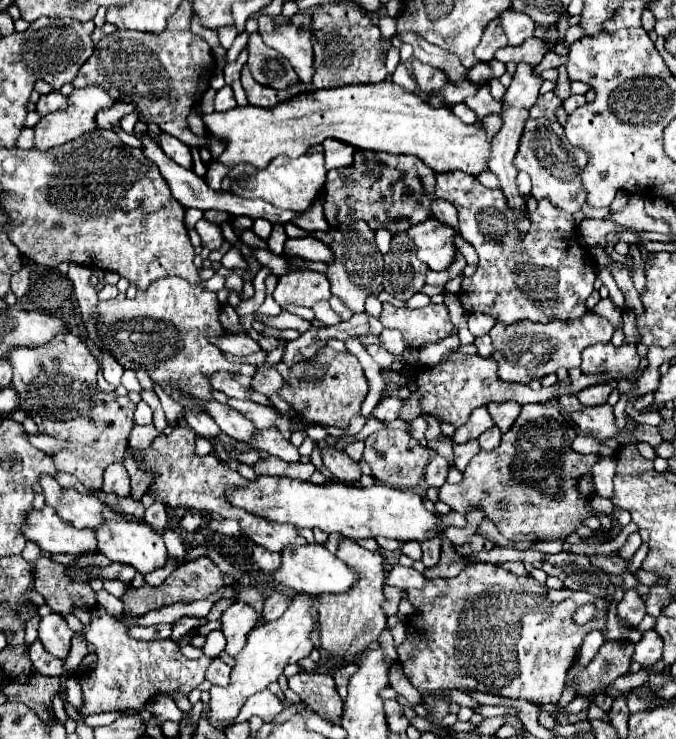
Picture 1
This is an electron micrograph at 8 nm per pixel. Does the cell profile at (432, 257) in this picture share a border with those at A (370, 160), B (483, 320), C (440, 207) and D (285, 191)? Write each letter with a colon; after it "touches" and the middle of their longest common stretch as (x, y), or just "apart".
A: touches (420, 222)
B: apart
C: touches (445, 223)
D: apart

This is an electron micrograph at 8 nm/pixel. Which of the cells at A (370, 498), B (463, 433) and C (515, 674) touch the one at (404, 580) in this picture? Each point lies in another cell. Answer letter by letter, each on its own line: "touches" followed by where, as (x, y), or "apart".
A: apart
B: apart
C: touches (418, 588)

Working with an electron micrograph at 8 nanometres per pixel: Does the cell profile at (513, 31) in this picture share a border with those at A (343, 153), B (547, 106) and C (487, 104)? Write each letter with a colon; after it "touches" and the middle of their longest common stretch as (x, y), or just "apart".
A: apart
B: apart
C: apart

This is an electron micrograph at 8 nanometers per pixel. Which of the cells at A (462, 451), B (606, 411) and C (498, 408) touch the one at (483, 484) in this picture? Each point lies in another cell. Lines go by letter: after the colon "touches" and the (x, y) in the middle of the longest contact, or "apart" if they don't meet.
A: touches (470, 460)
B: touches (573, 423)
C: touches (515, 421)

